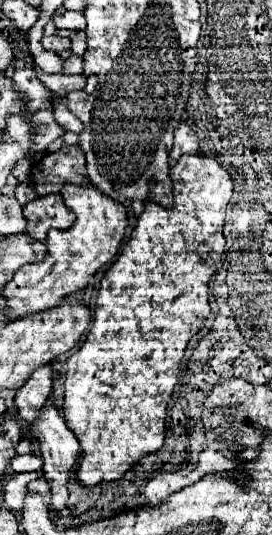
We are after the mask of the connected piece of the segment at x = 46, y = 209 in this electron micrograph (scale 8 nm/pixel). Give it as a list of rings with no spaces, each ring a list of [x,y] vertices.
[[[50,194],[28,202],[24,206],[24,218],[28,222],[26,234],[40,242],[46,240],[50,228],[68,228],[68,224],[72,224],[72,212],[64,208],[60,194]]]

